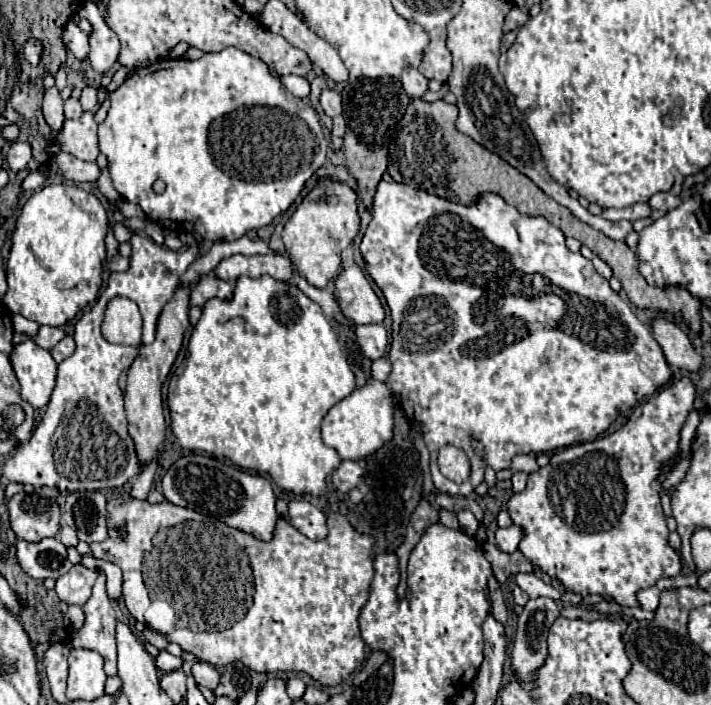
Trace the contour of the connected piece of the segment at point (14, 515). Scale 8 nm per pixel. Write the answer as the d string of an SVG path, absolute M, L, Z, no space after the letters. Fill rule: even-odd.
M20 491L8 501L8 515L10 515L10 525L16 537L36 543L36 539L54 537L58 533L62 511L54 499L48 499L36 491Z

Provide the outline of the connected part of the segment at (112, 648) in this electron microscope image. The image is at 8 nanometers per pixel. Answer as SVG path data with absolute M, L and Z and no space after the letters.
M100 577L94 583L92 597L84 603L86 621L80 631L72 635L72 647L94 649L104 659L106 675L116 675L116 613L112 601L106 595L106 577Z

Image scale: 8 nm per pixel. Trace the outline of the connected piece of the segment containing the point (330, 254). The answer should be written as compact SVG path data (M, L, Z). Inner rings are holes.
M322 177L316 181L316 189L302 199L298 209L284 225L282 241L286 245L286 255L310 285L326 287L340 273L340 255L352 243L360 227L356 201L358 195L350 185Z

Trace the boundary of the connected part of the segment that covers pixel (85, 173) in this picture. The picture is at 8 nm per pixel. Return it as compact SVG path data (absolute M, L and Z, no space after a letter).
M62 151L58 153L58 169L64 179L74 181L74 183L84 183L84 181L94 183L100 177L100 169L96 163L80 161L74 155L62 153Z

